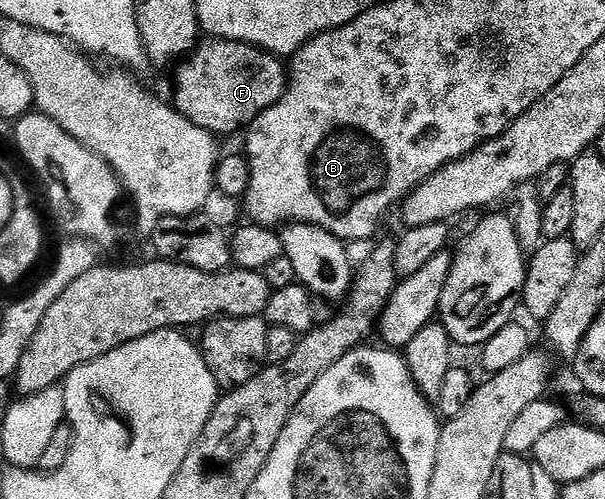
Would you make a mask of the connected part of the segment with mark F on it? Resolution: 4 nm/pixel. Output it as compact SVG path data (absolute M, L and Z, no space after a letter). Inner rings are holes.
M212 36L200 40L173 72L176 111L189 123L216 135L246 130L261 111L279 102L289 76L288 66L275 54L249 43Z

